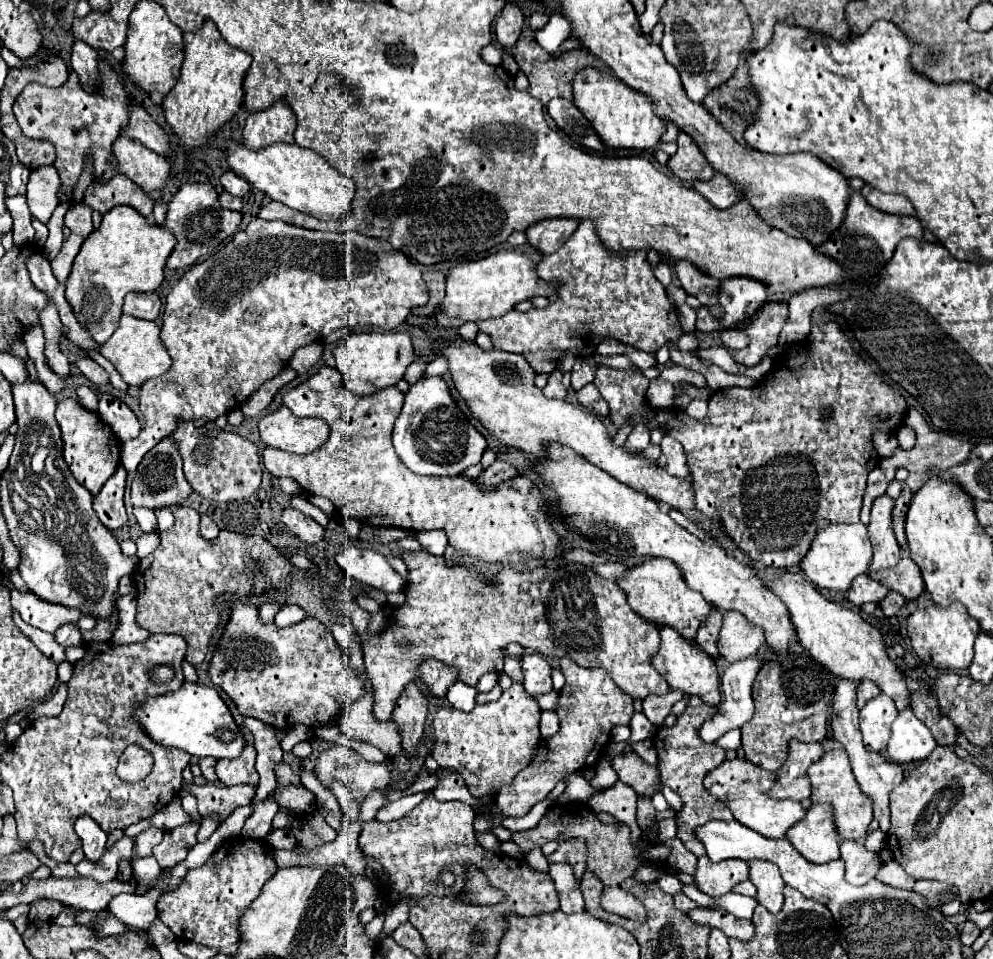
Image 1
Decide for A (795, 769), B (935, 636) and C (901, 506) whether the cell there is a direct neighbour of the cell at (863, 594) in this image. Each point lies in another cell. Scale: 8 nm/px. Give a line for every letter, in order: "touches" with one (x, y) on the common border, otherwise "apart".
A: apart
B: apart
C: apart

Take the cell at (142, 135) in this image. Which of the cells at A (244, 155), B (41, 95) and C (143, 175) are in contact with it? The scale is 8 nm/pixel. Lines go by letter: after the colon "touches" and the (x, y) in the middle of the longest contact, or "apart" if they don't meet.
A: apart
B: touches (127, 119)
C: touches (142, 144)

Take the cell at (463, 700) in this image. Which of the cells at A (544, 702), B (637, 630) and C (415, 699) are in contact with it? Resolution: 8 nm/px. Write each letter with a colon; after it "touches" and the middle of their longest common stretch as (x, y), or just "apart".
A: apart
B: touches (466, 683)
C: apart

